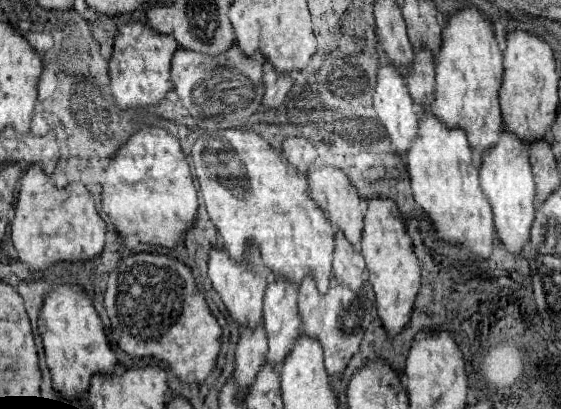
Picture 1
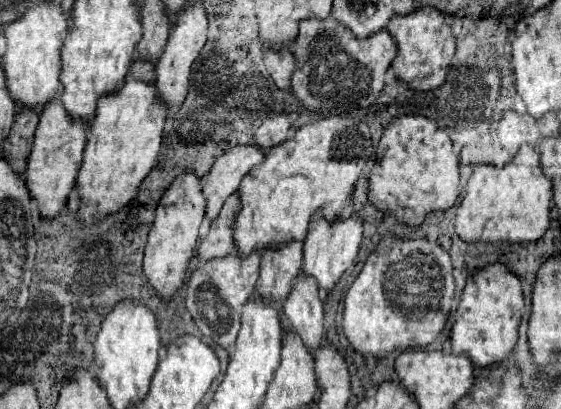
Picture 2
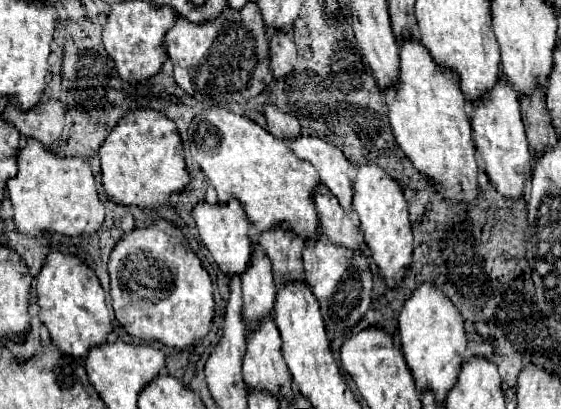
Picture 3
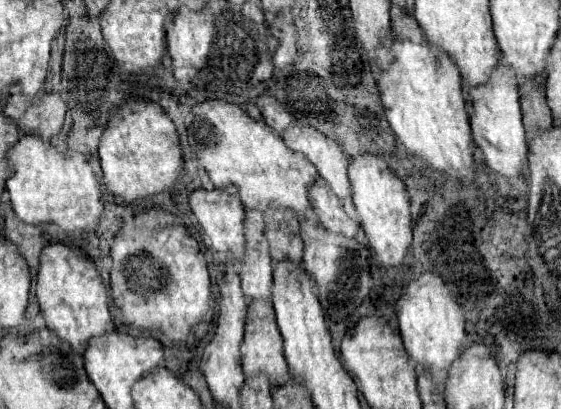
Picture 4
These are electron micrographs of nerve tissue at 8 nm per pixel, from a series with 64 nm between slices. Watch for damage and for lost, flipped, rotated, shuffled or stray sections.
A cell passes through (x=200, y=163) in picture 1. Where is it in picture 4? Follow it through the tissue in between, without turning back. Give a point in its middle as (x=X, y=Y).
(x=240, y=150)

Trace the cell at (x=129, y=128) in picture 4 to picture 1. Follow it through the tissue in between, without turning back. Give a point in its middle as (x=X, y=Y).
(x=149, y=192)

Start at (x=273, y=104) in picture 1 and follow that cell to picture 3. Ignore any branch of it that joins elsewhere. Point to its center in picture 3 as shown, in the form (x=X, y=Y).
(x=283, y=51)

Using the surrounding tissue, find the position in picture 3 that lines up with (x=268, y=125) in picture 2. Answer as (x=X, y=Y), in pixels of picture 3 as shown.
(x=292, y=125)

